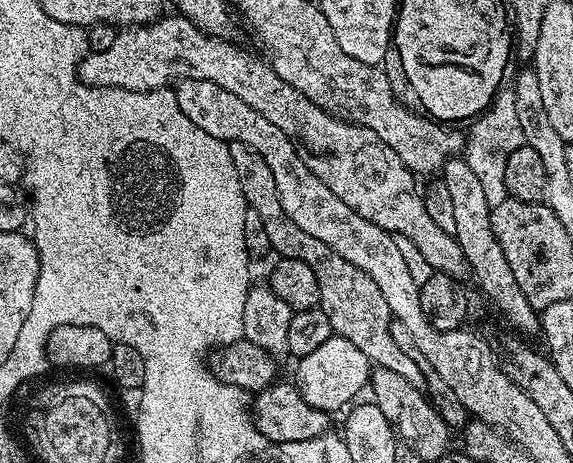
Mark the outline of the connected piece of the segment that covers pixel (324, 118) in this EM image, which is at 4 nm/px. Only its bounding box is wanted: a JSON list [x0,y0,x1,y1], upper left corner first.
[78,16,464,272]

